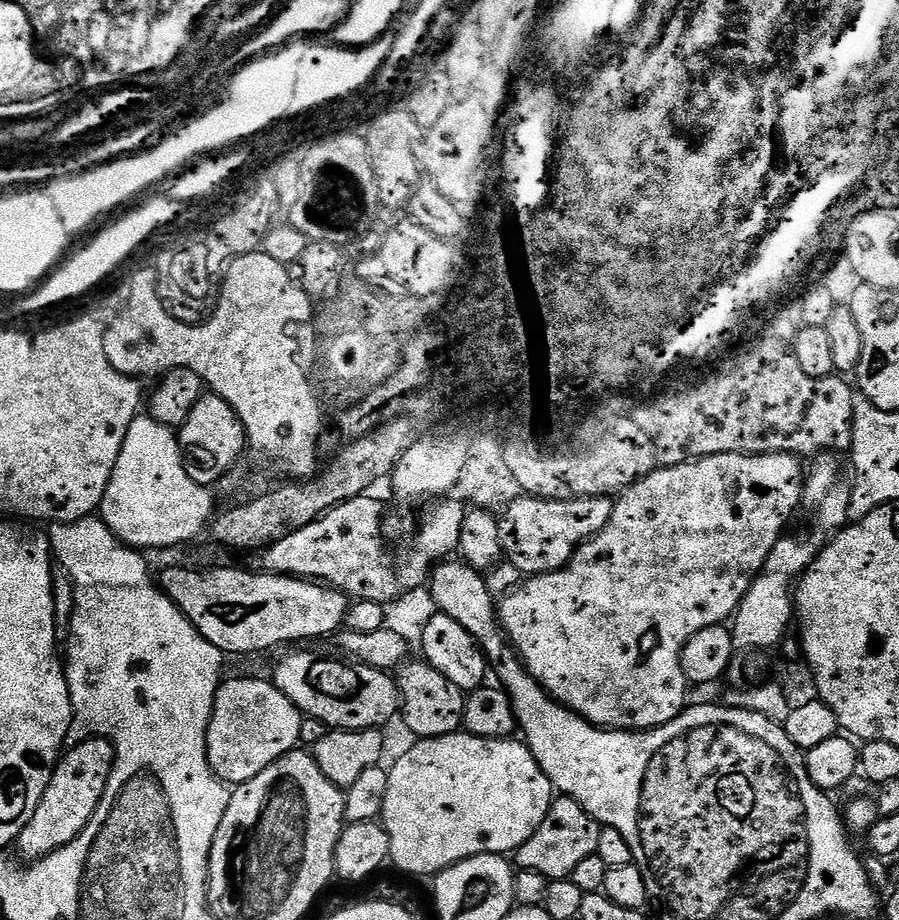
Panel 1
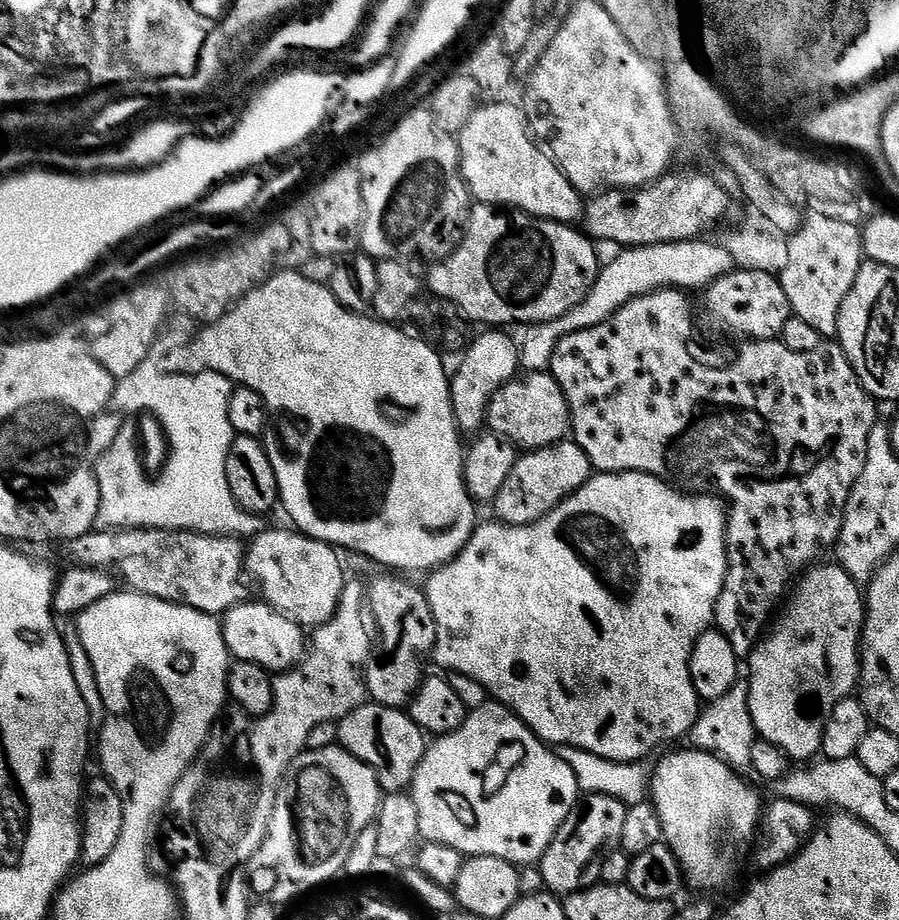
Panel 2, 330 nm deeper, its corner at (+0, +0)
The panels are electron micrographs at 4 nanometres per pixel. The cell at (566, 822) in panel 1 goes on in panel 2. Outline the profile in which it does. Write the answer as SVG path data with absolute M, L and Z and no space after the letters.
M585 795L576 808L562 822L554 842L546 845L538 867L542 870L545 889L563 898L573 892L583 892L597 883L602 874L602 862L611 852L620 848L622 825L626 822L628 806L618 798L603 795Z

